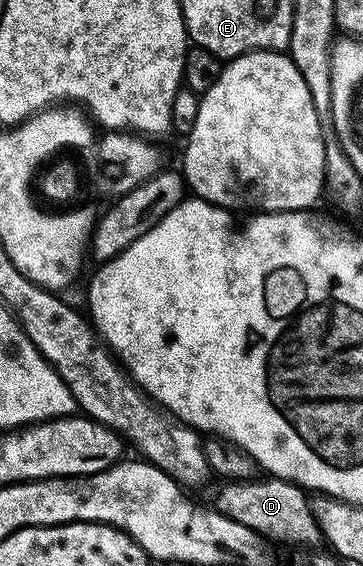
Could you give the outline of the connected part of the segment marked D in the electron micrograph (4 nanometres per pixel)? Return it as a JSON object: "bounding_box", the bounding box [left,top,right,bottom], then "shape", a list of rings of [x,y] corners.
{"bounding_box":[215,477,323,545],"shape":[[[254,477],[229,481],[224,486],[225,488],[217,495],[215,507],[227,518],[247,525],[266,540],[278,539],[281,543],[301,543],[297,545],[317,545],[322,542],[323,536],[309,508],[306,492],[296,483],[276,477]]]}

